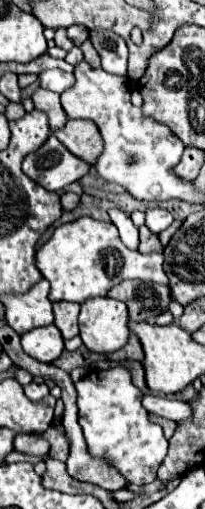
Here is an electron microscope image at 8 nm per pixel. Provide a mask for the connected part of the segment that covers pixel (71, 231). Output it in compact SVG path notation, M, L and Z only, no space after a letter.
M87 216L57 226L53 236L37 250L35 260L41 274L51 282L51 292L49 292L51 302L69 300L81 304L87 298L107 296L107 292L115 284L129 278L169 286L169 278L163 270L161 254L141 254L129 250L121 242L115 224L99 222Z

